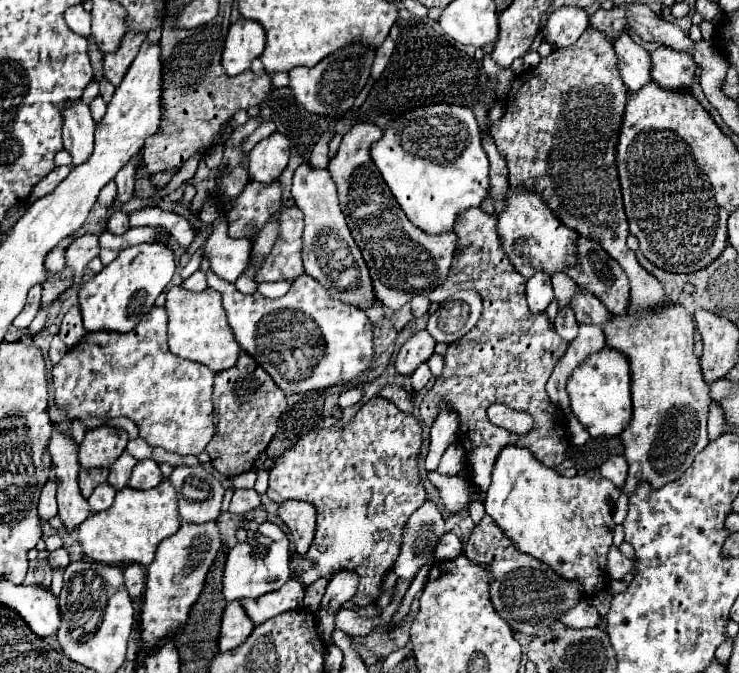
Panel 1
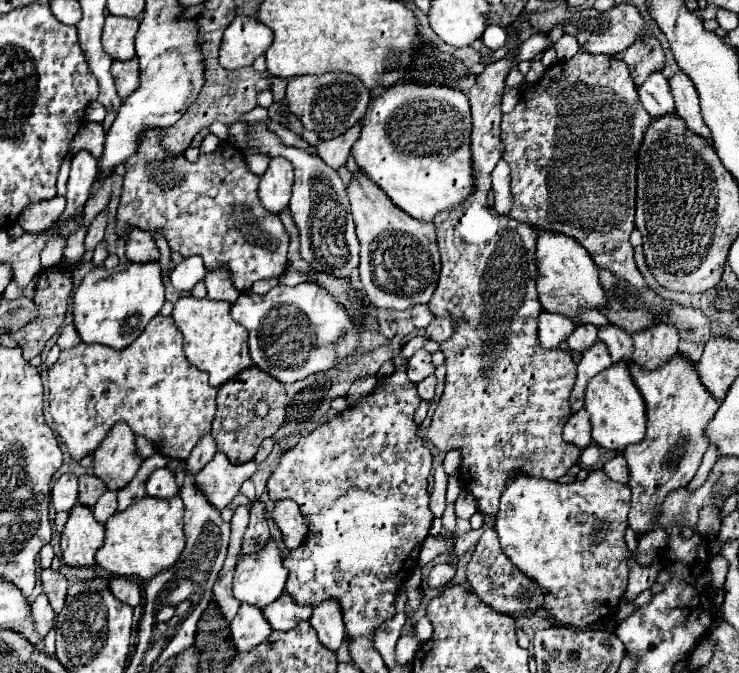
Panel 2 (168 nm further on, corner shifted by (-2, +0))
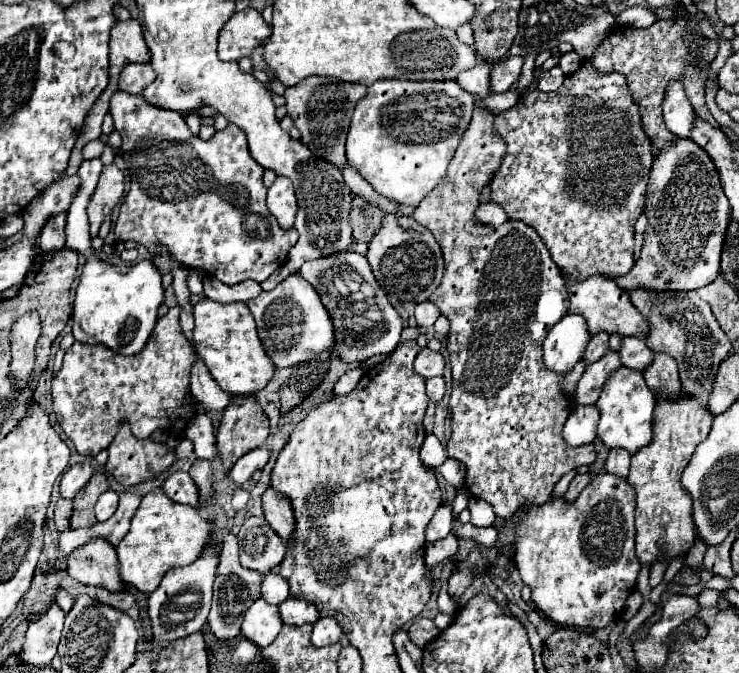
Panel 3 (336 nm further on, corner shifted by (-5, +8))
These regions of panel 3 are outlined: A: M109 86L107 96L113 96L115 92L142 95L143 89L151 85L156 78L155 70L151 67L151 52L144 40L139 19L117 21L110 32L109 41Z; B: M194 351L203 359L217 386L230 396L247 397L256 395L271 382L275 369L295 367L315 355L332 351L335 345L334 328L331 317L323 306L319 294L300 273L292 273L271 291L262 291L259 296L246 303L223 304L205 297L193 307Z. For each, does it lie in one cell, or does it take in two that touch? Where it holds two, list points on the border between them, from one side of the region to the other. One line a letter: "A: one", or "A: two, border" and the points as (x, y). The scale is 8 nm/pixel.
A: two, border (149, 63), (127, 63), (118, 75), (118, 90)
B: two, border (246, 303), (253, 317), (258, 338), (271, 362), (276, 367)

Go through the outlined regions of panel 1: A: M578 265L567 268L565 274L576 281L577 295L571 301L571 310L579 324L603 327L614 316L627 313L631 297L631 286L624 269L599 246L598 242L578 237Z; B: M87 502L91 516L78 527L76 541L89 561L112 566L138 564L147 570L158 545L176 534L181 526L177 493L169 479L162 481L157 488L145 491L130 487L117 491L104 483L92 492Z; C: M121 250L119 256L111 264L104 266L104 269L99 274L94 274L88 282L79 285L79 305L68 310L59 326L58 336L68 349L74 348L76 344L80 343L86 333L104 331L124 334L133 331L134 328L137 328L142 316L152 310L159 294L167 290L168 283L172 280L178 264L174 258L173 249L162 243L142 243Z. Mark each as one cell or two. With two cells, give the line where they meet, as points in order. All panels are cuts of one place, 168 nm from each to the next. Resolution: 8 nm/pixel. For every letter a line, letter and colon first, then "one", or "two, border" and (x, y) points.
A: two, border (577, 287), (593, 295), (611, 315)
B: two, border (117, 491), (113, 503), (109, 507), (103, 511), (91, 513)
C: two, border (79, 305), (82, 324), (87, 332)

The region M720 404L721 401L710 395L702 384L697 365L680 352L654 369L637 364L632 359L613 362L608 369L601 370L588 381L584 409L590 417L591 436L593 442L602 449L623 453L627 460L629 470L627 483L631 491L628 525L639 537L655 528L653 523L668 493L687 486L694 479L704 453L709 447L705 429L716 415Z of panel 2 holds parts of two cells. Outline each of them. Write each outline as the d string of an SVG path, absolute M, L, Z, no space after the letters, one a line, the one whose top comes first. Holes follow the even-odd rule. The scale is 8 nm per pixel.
M680 352L654 369L632 359L625 363L646 407L646 435L642 442L630 444L623 451L631 491L628 525L641 537L655 528L653 523L668 493L687 486L694 479L709 447L705 429L721 401L710 395L702 384L697 365Z
M625 361L613 362L608 369L601 370L588 381L584 409L590 417L593 442L602 449L623 453L628 445L642 442L646 435L645 402Z

